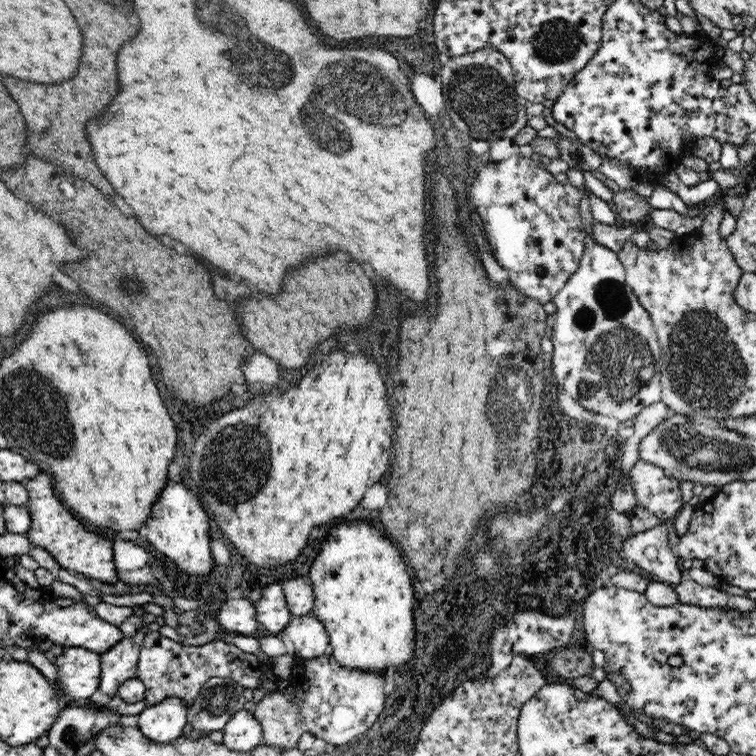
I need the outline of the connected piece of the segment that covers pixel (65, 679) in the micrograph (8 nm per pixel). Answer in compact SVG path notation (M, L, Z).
M66 647L62 655L53 658L56 668L58 668L58 678L64 685L65 694L74 701L84 701L98 690L101 678L101 659L100 655L82 647Z

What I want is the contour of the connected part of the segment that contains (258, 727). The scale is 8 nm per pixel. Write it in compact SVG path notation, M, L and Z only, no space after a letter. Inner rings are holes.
M246 709L238 710L223 728L223 743L230 750L251 751L262 744L262 725Z

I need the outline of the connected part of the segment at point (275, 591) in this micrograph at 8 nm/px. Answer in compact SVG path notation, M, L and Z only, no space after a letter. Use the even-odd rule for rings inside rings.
M268 584L262 592L262 598L255 602L255 609L259 626L275 632L278 636L282 635L289 620L293 617L280 584Z

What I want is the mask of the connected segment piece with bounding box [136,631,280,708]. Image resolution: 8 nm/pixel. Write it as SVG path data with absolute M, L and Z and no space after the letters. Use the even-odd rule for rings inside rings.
M150 631L142 640L136 678L144 683L146 707L174 696L182 699L190 708L198 698L202 686L214 677L233 678L238 684L250 690L264 684L266 694L278 692L277 684L280 680L274 674L272 665L261 662L254 654L246 653L236 645L225 643L223 640L214 640L197 647L189 646L162 636L160 631Z

